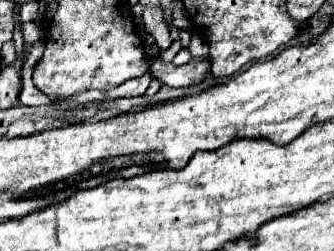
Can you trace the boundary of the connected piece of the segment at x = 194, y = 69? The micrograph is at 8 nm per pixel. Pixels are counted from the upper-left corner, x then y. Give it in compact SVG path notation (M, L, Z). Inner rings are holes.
M160 58L150 66L154 78L168 86L194 86L204 82L210 76L210 60L208 58L192 58L184 66L162 64Z

